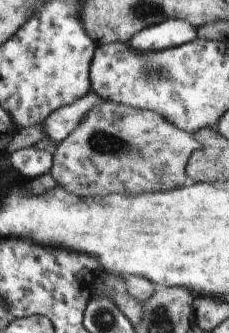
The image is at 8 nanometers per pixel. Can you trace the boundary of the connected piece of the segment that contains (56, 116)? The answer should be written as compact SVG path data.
M92 90L77 100L74 104L57 108L42 123L44 132L56 145L61 143L67 134L84 118L84 115L96 105L100 104L102 99L92 92Z

